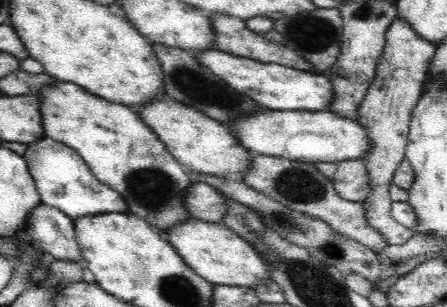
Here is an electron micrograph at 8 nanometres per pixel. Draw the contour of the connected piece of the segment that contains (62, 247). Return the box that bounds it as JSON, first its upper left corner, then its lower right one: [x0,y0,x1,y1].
[24,204,83,262]

